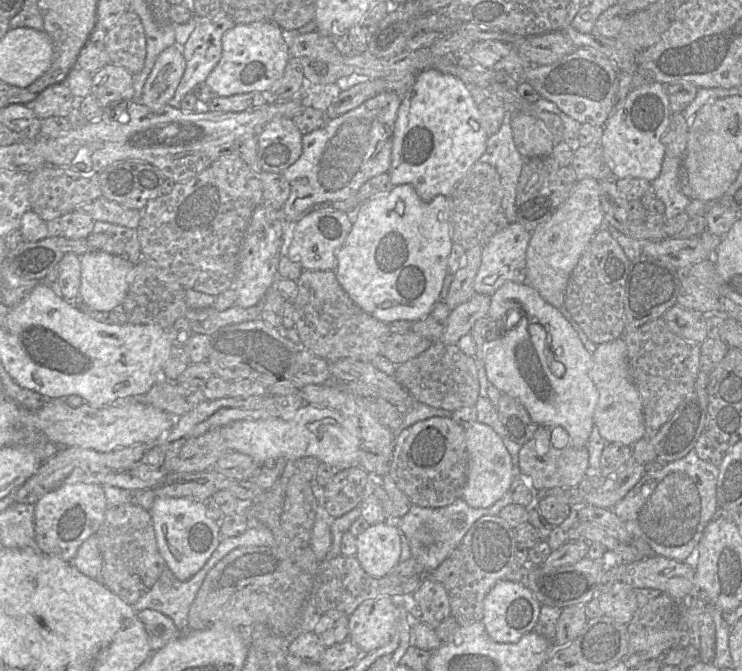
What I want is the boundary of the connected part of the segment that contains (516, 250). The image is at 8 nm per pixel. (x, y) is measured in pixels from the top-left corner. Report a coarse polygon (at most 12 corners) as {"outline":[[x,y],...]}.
{"outline":[[510,223],[482,247],[474,291],[526,283],[531,232]]}

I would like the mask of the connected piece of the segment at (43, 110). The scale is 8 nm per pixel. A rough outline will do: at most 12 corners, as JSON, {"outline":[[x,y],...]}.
{"outline":[[66,83],[37,94],[27,106],[40,120],[67,117],[74,96]]}

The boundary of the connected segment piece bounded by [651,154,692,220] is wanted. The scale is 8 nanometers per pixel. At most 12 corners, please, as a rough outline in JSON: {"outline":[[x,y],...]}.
{"outline":[[664,155],[659,176],[651,182],[670,220],[691,198],[680,188],[683,158]]}

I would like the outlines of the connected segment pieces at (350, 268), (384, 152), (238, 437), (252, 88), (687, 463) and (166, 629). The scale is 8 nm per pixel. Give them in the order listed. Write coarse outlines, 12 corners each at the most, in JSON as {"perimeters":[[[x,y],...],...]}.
{"perimeters":[[[447,197],[359,205],[336,254],[350,299],[426,317],[448,273]],[[382,92],[303,135],[282,172],[281,256],[309,208],[389,171],[403,98]],[[312,404],[290,419],[220,427],[261,465],[313,456],[357,466],[356,418]],[[271,21],[236,24],[206,79],[214,96],[275,88],[290,58]],[[692,449],[613,508],[655,555],[685,561],[718,509]],[[152,609],[137,613],[152,652],[180,635],[173,620]]]}

